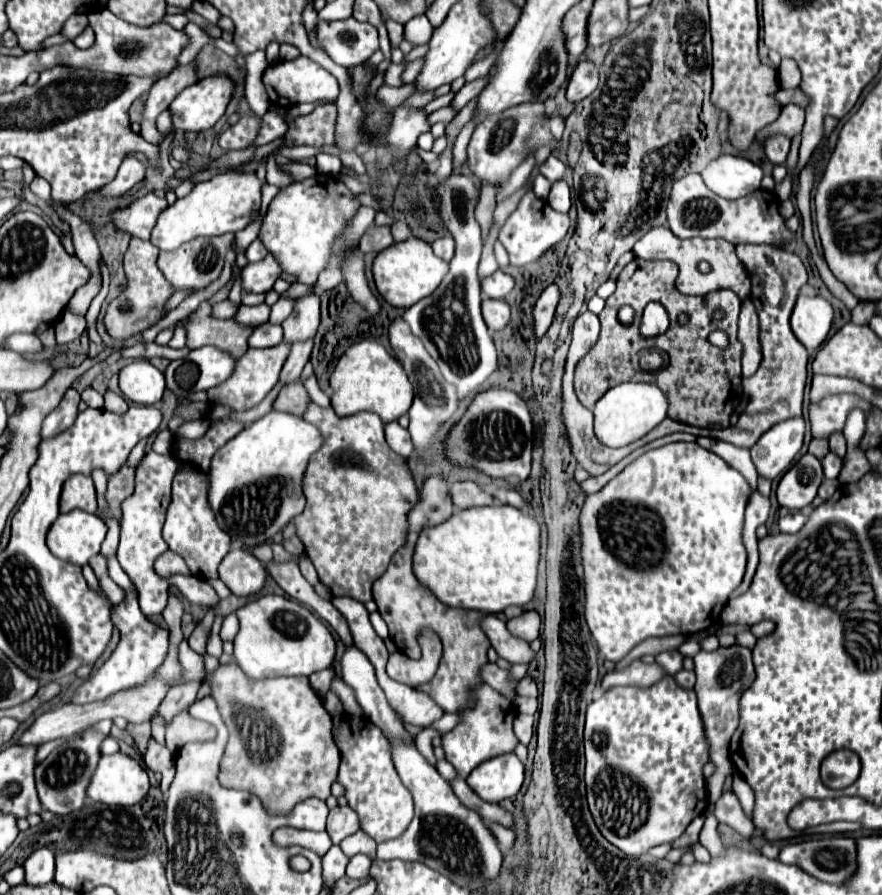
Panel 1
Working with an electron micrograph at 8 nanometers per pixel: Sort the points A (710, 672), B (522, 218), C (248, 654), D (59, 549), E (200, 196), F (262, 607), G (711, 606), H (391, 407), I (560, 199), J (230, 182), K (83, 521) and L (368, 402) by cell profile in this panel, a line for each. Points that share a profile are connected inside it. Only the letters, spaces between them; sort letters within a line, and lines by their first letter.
A
B
C F
D K
E J
G
H L
I

